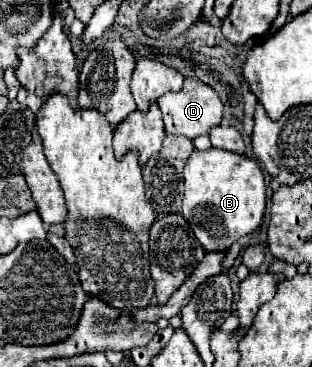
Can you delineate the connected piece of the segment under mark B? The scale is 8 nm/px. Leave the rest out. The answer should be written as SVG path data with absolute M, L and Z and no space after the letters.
M220 148L194 150L184 166L182 216L206 252L226 250L238 238L256 230L266 210L264 174L256 160Z

